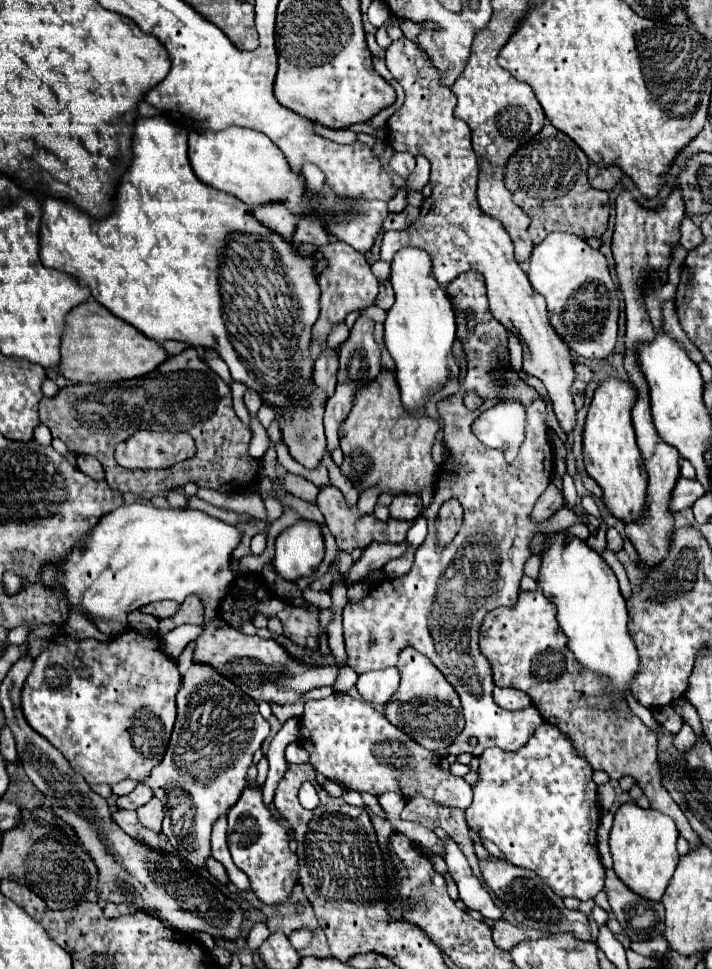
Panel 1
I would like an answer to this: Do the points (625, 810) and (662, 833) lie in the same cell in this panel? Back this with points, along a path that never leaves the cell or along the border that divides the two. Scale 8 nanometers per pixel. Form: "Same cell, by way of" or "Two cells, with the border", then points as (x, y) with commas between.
Same cell, by way of (644, 824)

